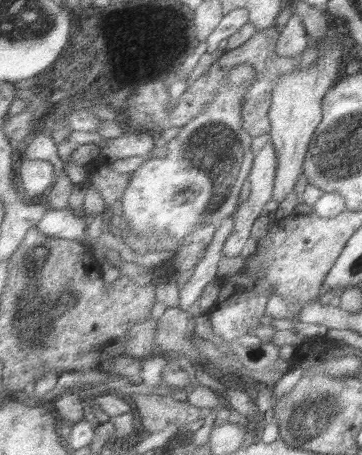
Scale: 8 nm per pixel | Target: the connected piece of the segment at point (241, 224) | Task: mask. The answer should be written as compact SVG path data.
M266 144L262 152L258 152L252 176L248 178L252 184L252 194L248 200L240 206L240 210L232 216L234 218L234 230L226 238L222 248L222 258L234 258L242 256L246 242L252 238L252 230L256 222L262 218L262 210L268 204L268 200L274 200L276 190L276 174L278 174L278 152L274 150L274 144Z

